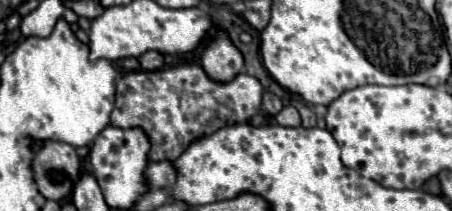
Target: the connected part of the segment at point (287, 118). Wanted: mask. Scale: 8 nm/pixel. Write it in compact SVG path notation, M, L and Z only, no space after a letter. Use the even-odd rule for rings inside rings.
M285 105L283 111L279 111L279 115L275 115L275 121L283 127L299 127L301 125L299 111L293 105Z

